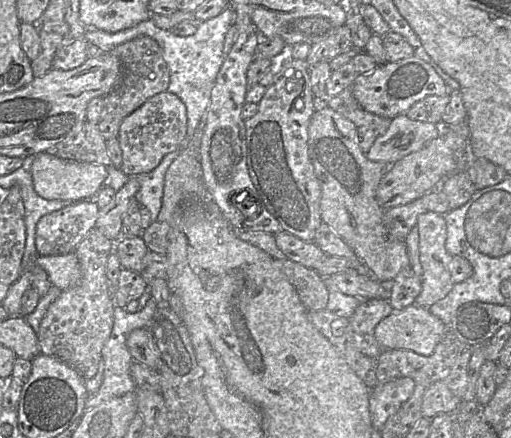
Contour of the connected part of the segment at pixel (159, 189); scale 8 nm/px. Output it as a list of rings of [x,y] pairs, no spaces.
[[[184,145],[165,155],[160,164],[152,171],[135,176],[139,182],[139,190],[135,198],[141,207],[145,207],[149,210],[151,222],[157,219],[162,206],[167,170],[172,162],[179,156],[183,147]]]

